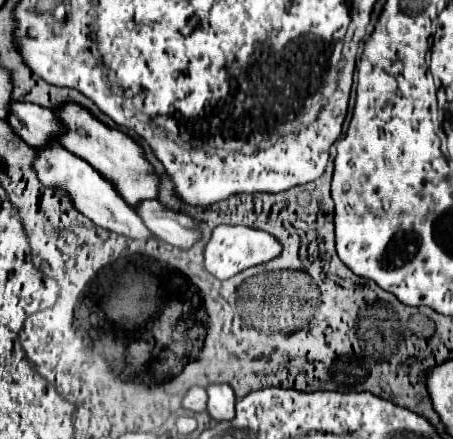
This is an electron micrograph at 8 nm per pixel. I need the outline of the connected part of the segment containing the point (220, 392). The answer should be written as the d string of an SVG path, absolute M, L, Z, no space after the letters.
M210 384L206 388L208 392L208 414L220 422L220 420L232 420L234 418L234 404L236 396L230 384Z

